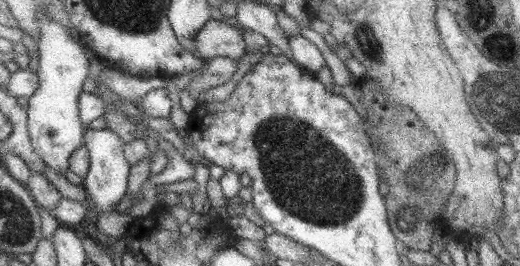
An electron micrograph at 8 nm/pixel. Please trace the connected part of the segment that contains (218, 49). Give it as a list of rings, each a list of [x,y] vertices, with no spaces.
[[[222,19],[208,21],[196,34],[196,50],[206,59],[229,57],[240,60],[246,53],[243,34],[239,26],[232,27]]]

